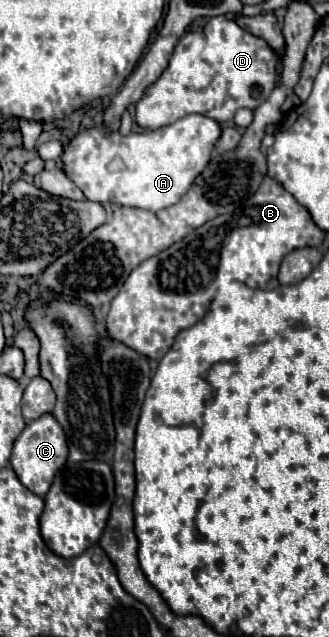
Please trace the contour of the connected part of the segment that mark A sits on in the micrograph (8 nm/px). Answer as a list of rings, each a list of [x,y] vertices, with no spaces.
[[[186,115],[156,131],[132,131],[128,135],[120,135],[118,131],[106,133],[106,129],[98,123],[74,135],[62,147],[60,161],[66,177],[82,189],[86,199],[96,203],[116,203],[116,205],[128,205],[146,211],[160,211],[178,203],[180,197],[190,189],[194,179],[208,165],[210,153],[218,137],[220,137],[220,125],[204,115]]]

